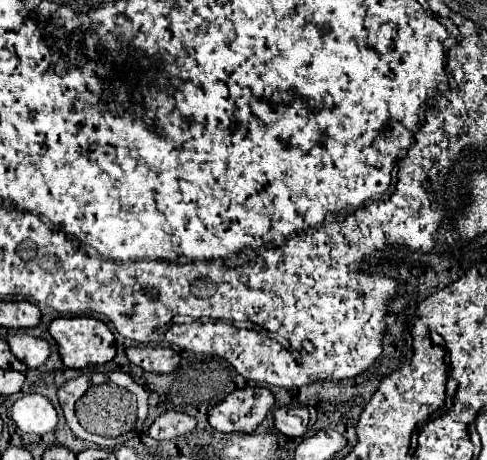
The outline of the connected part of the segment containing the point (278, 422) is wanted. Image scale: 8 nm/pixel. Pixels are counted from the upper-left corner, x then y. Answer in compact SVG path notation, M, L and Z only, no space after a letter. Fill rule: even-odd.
M286 407L274 411L274 425L276 425L276 429L280 429L288 437L304 437L306 431L310 431L310 427L304 425L300 417L290 415Z

